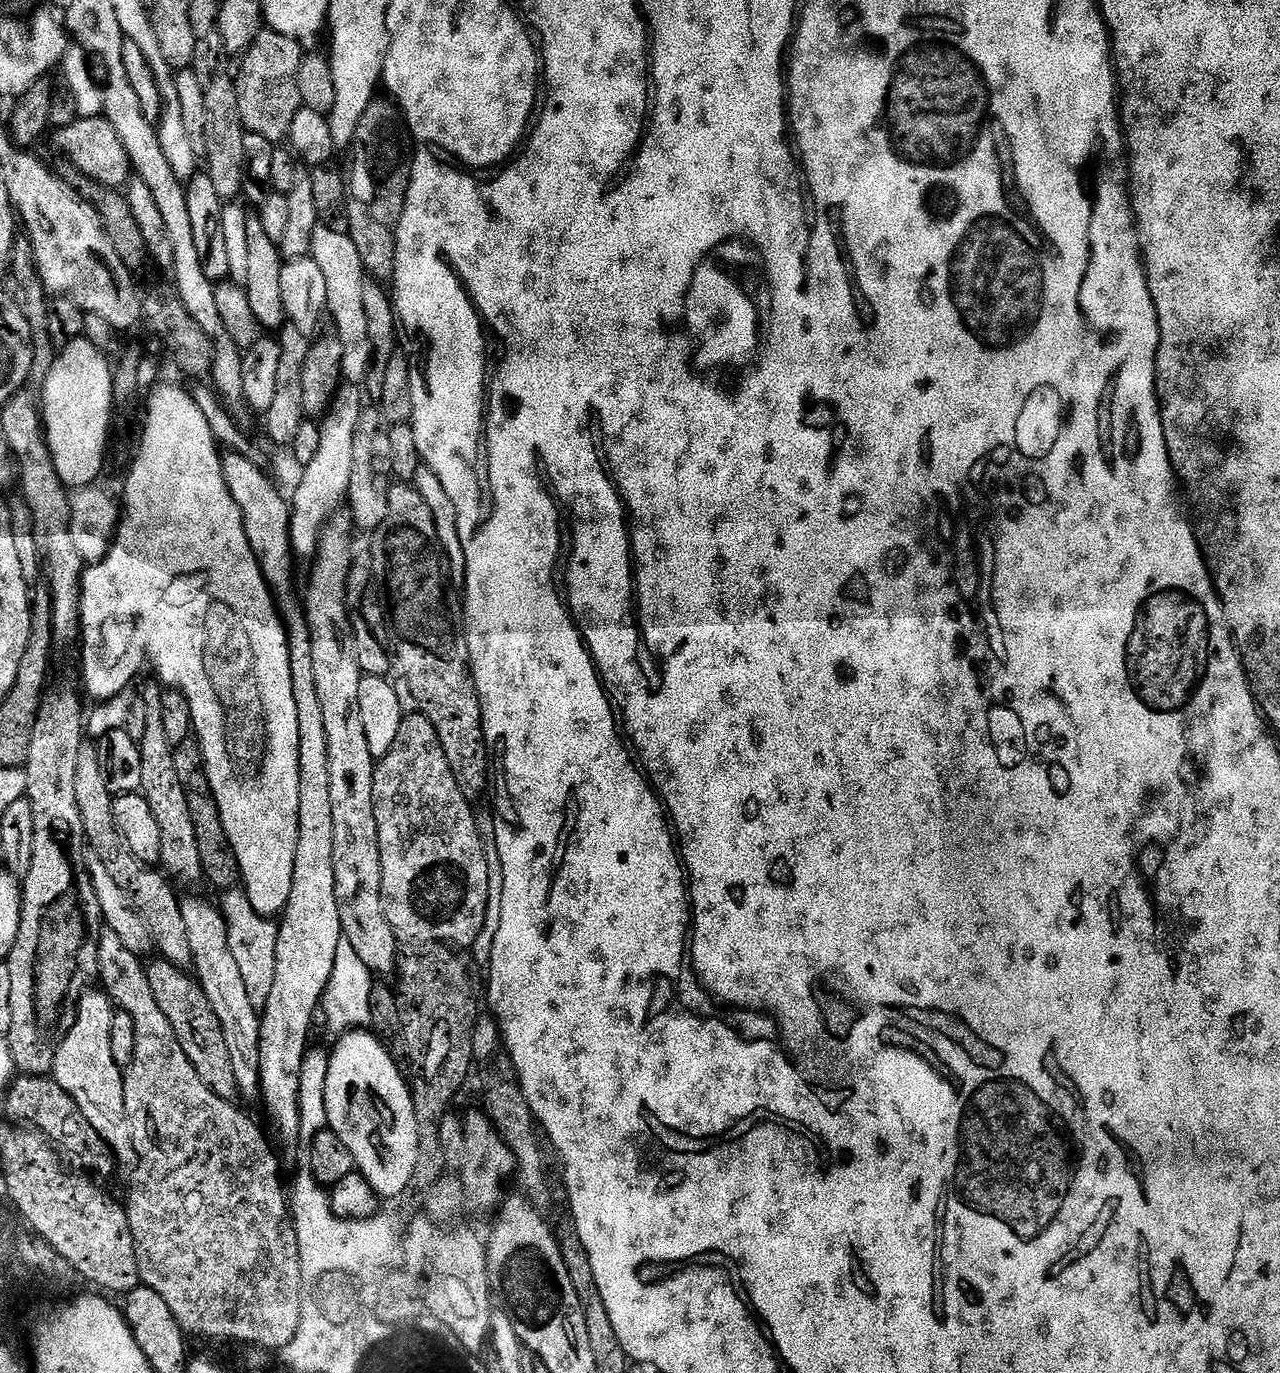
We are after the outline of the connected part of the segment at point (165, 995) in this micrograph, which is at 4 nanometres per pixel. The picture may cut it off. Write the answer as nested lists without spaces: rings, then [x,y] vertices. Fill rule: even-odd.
[[[156,958],[152,965],[148,964],[146,973],[150,994],[154,996],[154,1002],[158,1002],[158,1010],[162,1010],[166,1022],[170,1022],[176,1044],[198,1078],[221,1098],[227,1097],[227,1092],[235,1093],[237,1086],[230,1066],[230,1050],[226,1050],[226,1038],[222,1034],[220,1023],[199,983],[187,971],[163,958]]]

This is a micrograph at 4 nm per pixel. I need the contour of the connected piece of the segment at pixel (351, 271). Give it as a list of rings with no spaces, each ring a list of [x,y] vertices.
[[[317,226],[312,235],[310,259],[316,263],[325,279],[327,315],[336,323],[335,335],[341,344],[341,370],[349,385],[360,386],[370,375],[372,350],[368,347],[366,316],[362,310],[362,294],[366,290],[366,273],[354,250],[354,242],[343,231],[335,232],[332,226]]]

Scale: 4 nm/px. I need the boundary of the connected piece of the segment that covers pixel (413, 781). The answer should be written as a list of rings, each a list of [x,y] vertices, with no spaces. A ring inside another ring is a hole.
[[[419,714],[405,715],[398,726],[394,746],[375,761],[372,769],[372,817],[376,820],[376,840],[380,844],[380,910],[383,923],[390,926],[401,945],[428,944],[424,946],[468,950],[486,926],[484,856],[472,848],[476,840],[476,820],[464,812],[467,803],[469,801],[456,785],[430,722]]]

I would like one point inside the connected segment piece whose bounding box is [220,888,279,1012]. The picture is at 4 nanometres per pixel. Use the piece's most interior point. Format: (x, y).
(252, 940)

